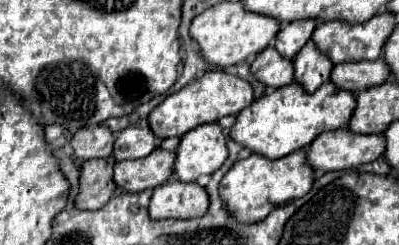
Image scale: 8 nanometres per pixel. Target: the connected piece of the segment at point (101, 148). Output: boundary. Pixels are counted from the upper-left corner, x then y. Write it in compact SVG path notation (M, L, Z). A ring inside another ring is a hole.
M95 126L95 128L81 128L73 134L71 146L75 152L75 158L85 162L91 158L107 158L113 150L113 132L109 132L109 128L103 126Z

